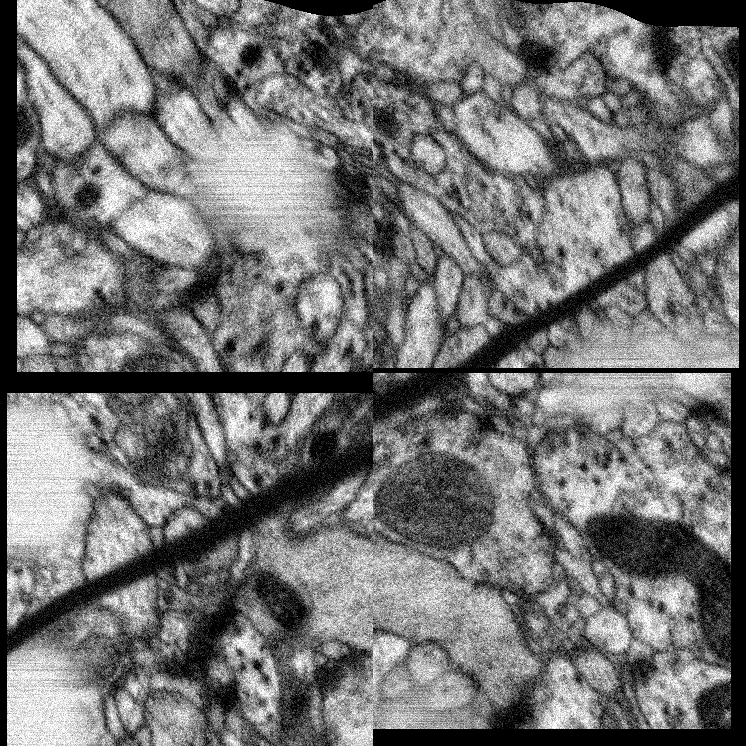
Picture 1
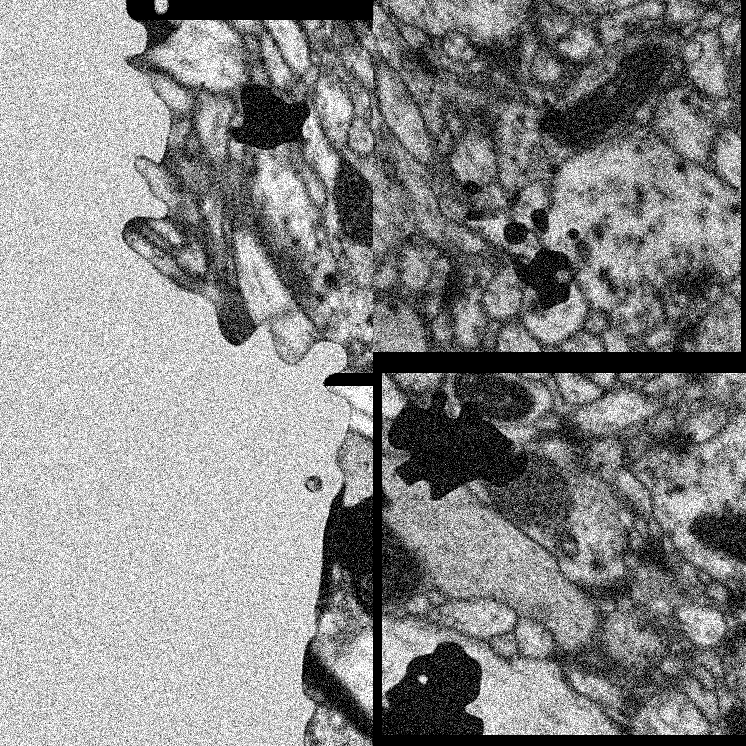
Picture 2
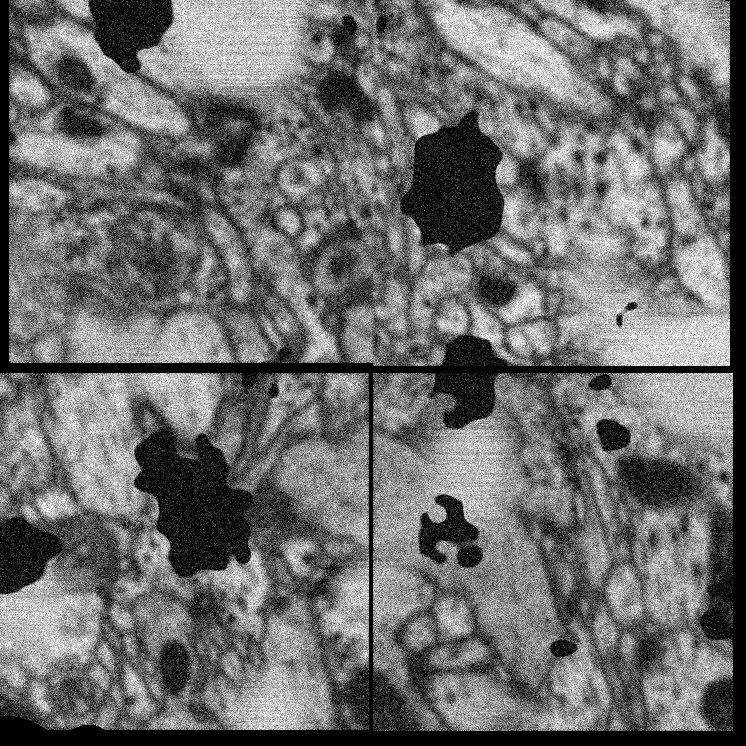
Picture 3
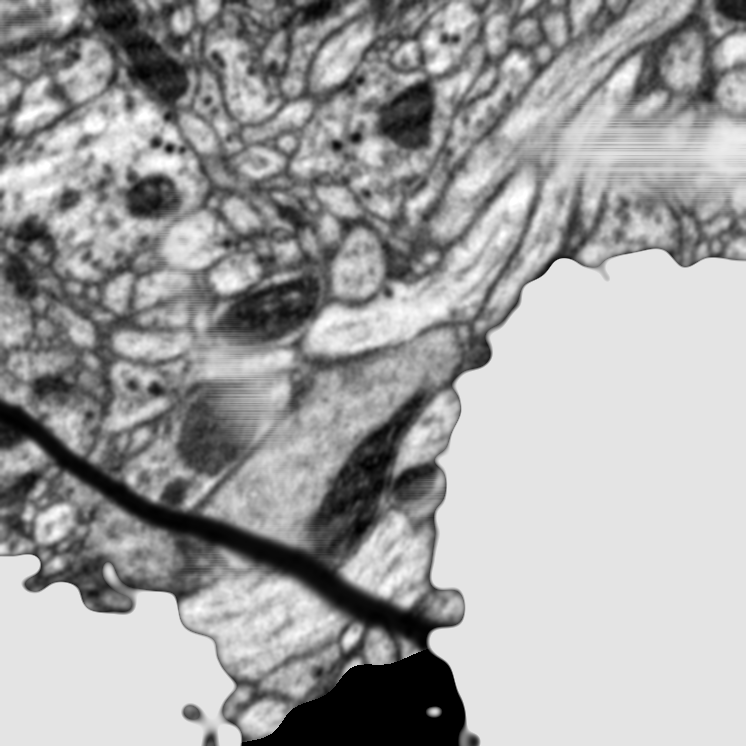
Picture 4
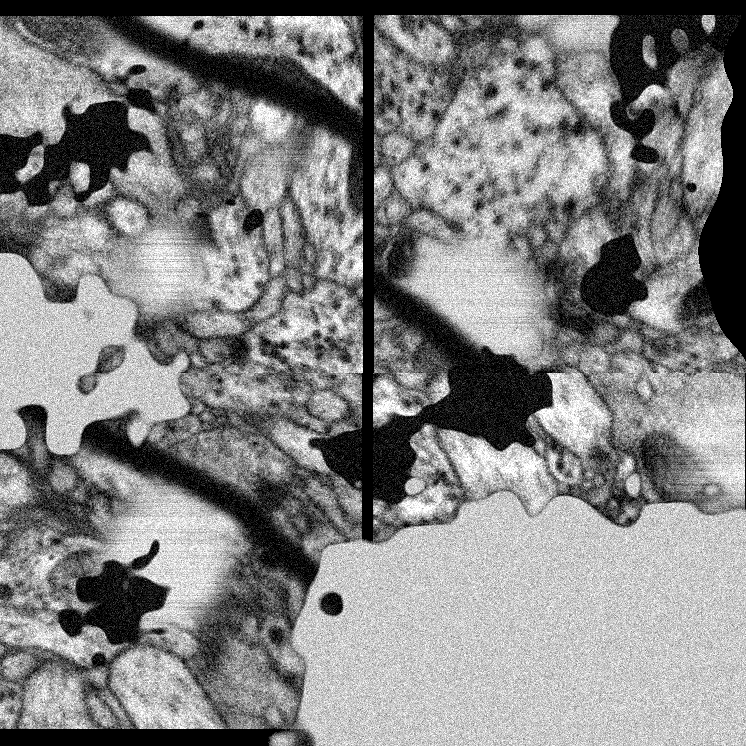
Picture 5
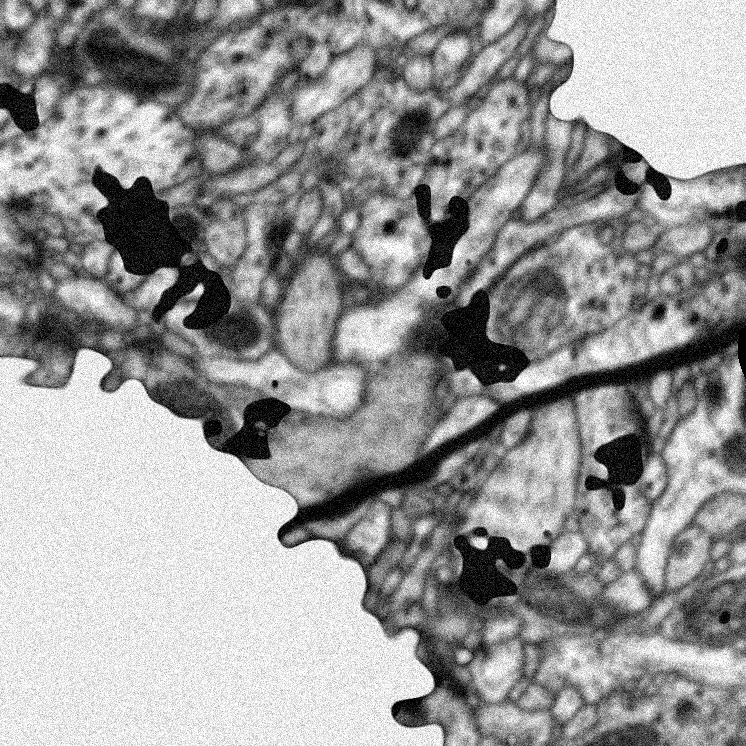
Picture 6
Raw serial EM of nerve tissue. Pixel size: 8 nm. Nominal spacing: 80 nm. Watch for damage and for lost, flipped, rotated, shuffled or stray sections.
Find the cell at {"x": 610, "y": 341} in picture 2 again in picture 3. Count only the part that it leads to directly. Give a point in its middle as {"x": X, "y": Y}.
{"x": 571, "y": 326}

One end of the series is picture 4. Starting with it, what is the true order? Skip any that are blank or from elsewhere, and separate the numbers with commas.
4, 2, 6, 5, 1, 3

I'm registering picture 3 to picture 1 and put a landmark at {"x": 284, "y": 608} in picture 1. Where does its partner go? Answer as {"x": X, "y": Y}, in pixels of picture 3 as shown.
{"x": 288, "y": 512}

